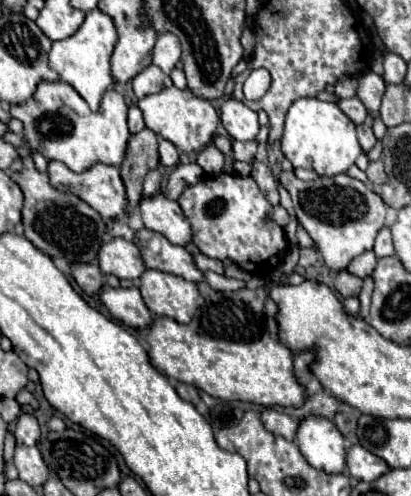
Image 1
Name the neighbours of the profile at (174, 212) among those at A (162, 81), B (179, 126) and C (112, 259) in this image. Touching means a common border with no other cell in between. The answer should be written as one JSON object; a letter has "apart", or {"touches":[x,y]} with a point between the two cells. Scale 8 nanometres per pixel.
{"A":"apart","B":"apart","C":"apart"}

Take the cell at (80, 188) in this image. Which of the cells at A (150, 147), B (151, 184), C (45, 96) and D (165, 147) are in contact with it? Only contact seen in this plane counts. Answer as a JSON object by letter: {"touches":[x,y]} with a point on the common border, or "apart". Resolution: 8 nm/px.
{"A":{"touches":[124,188]},"B":"apart","C":{"touches":[86,168]},"D":"apart"}

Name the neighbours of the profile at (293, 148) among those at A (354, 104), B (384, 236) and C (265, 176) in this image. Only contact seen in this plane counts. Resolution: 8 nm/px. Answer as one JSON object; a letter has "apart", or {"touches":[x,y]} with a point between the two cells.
{"A":{"touches":[346,114]},"B":"apart","C":"apart"}

